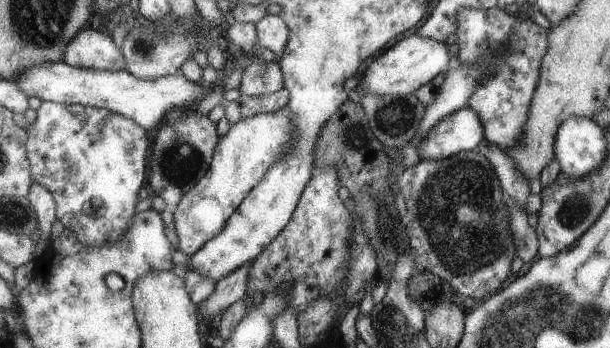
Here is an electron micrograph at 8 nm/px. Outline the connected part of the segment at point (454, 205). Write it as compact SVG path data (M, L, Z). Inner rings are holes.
M476 150L462 151L441 161L422 160L406 167L396 182L400 186L400 193L396 195L398 208L412 236L410 250L417 260L417 272L442 276L461 298L470 296L479 300L492 290L498 290L508 276L510 262L516 256L516 246L508 223L511 212L502 202L501 183L489 160Z

